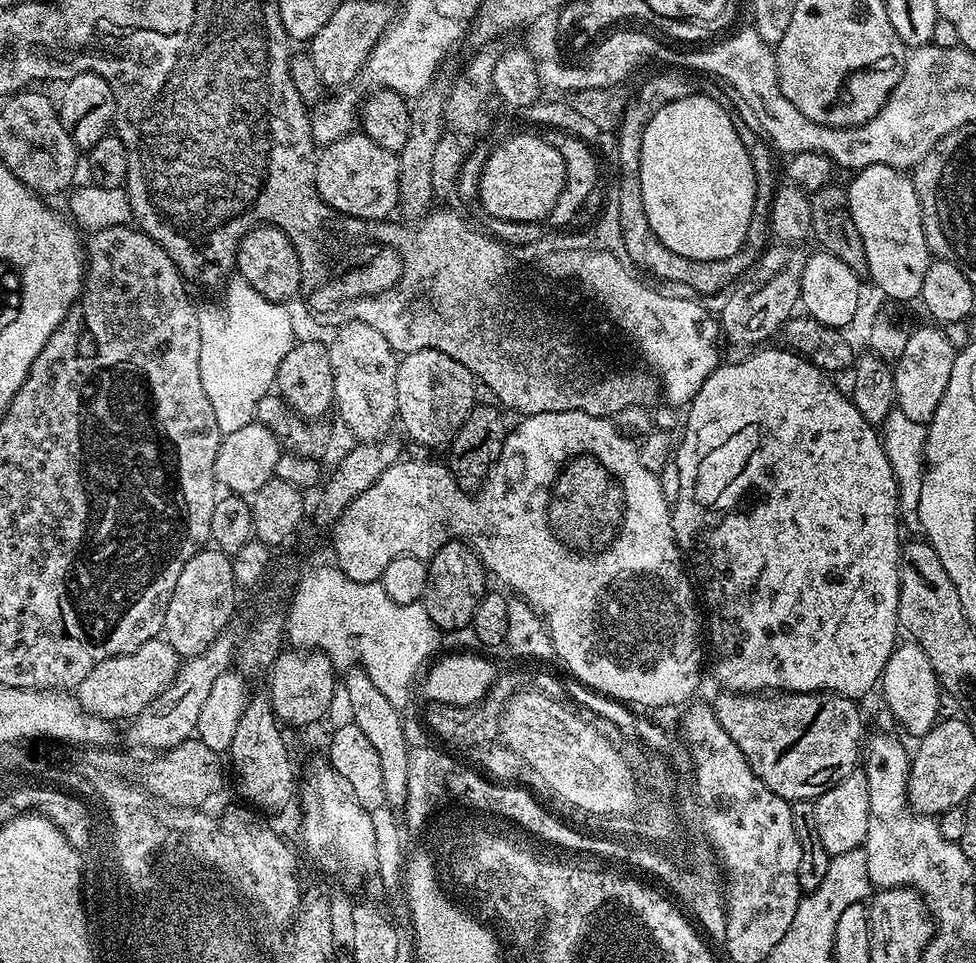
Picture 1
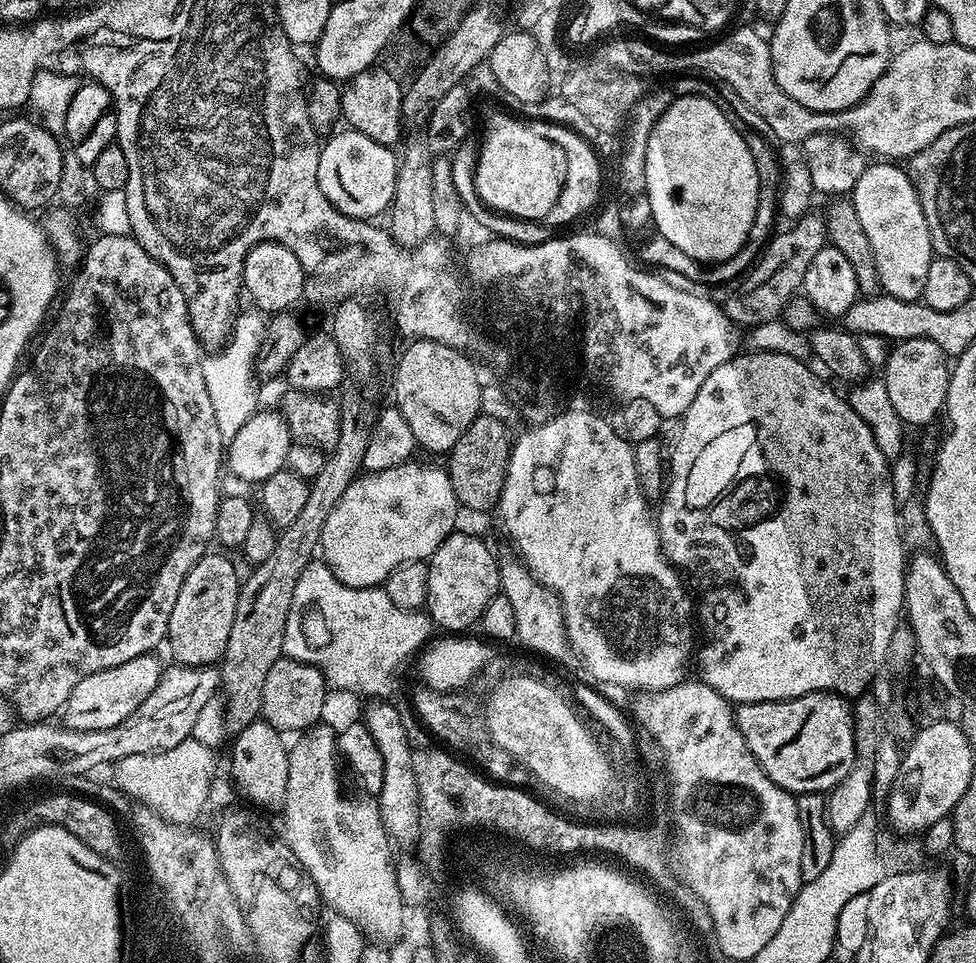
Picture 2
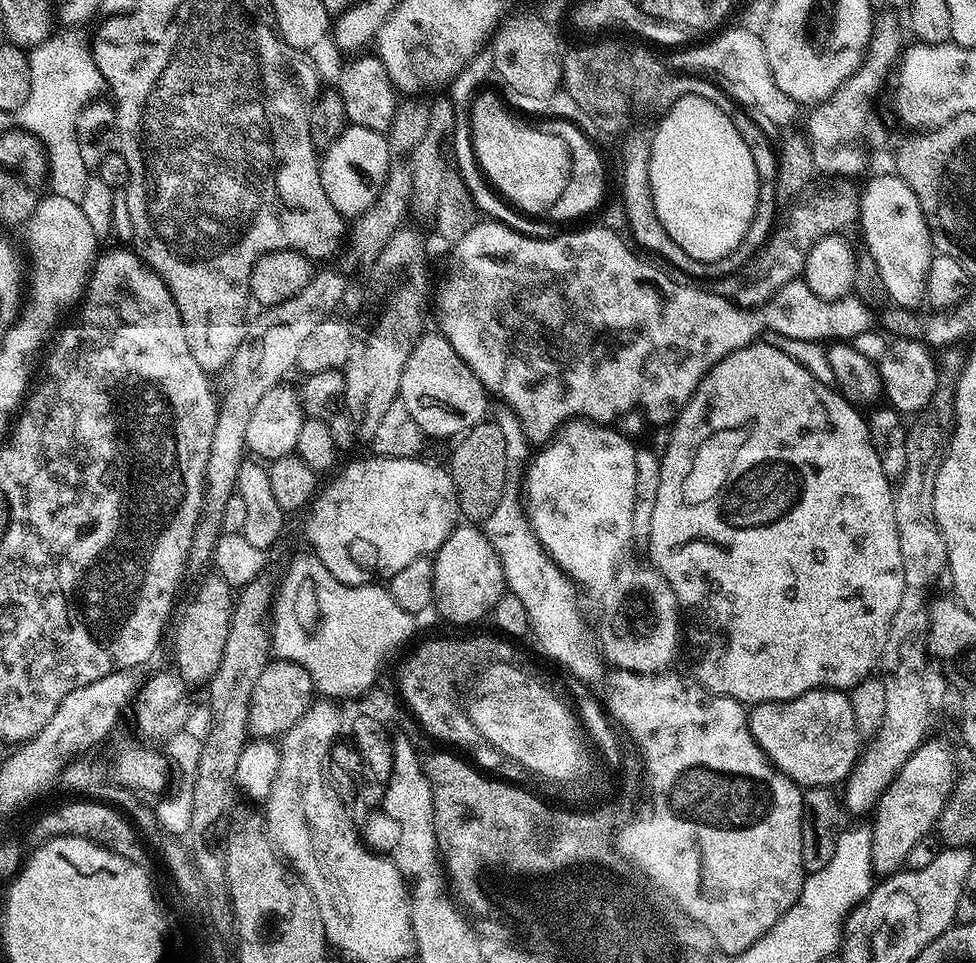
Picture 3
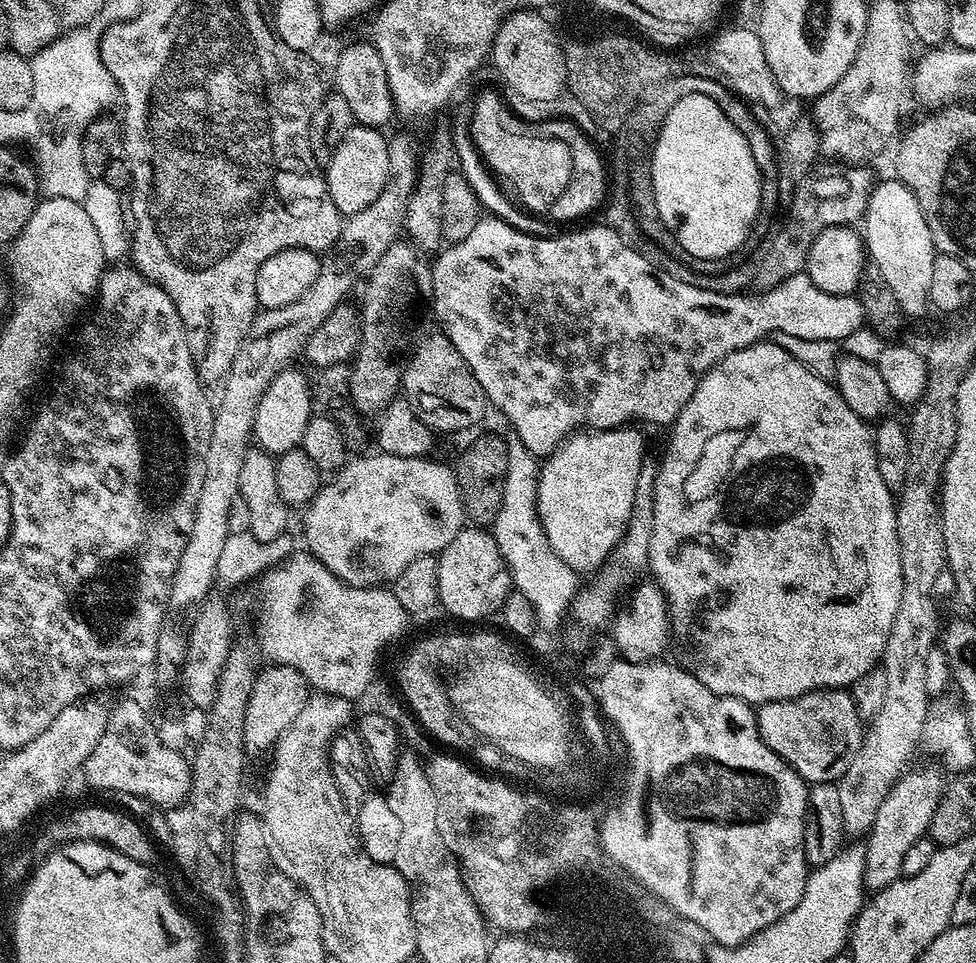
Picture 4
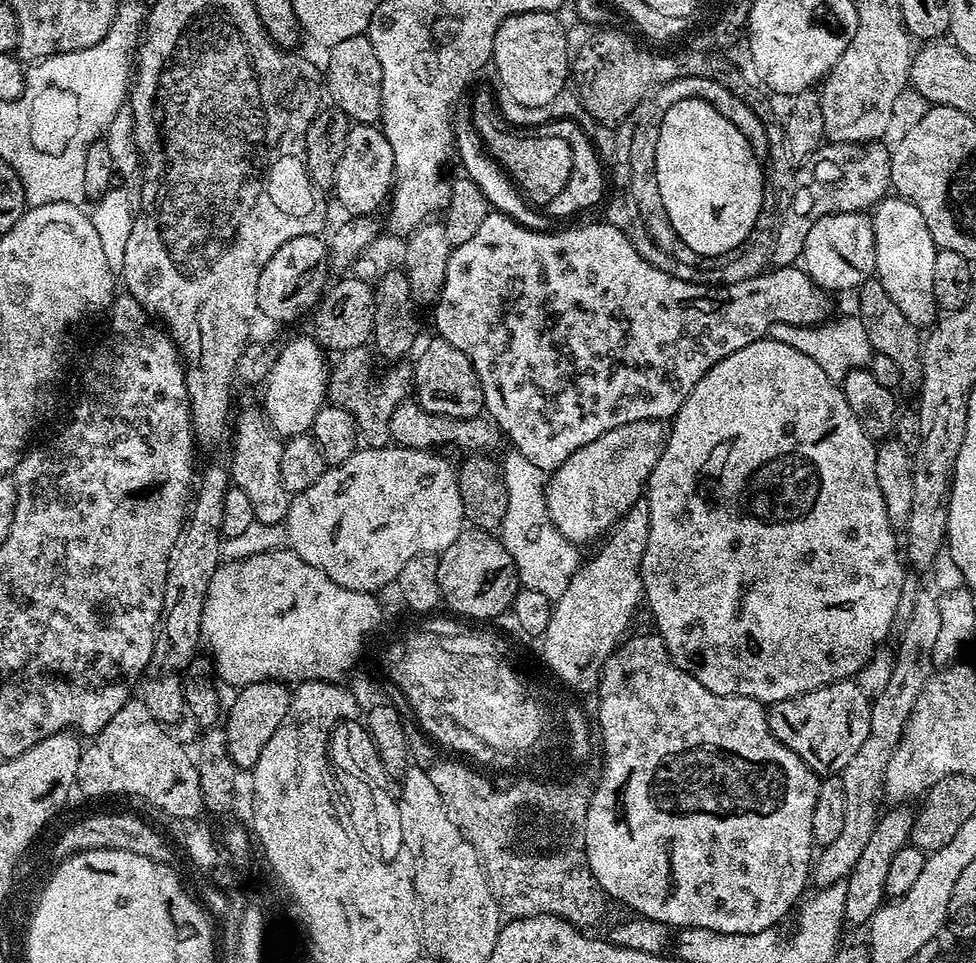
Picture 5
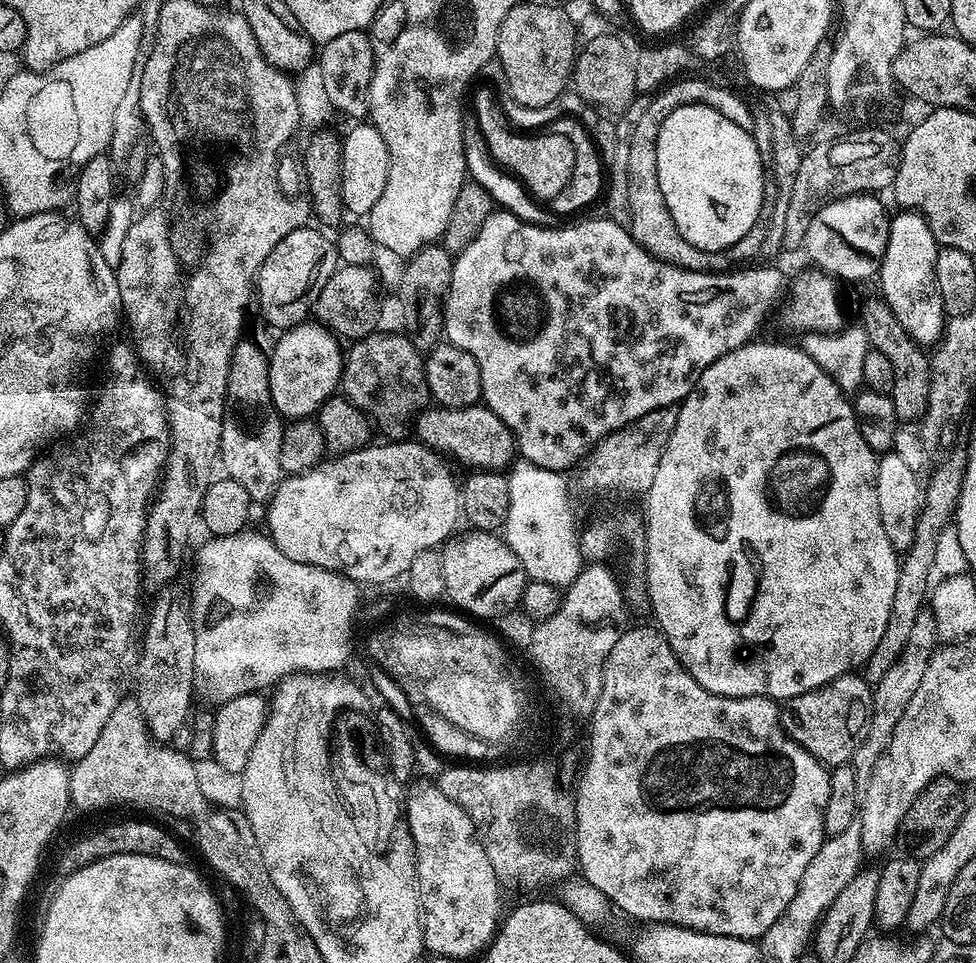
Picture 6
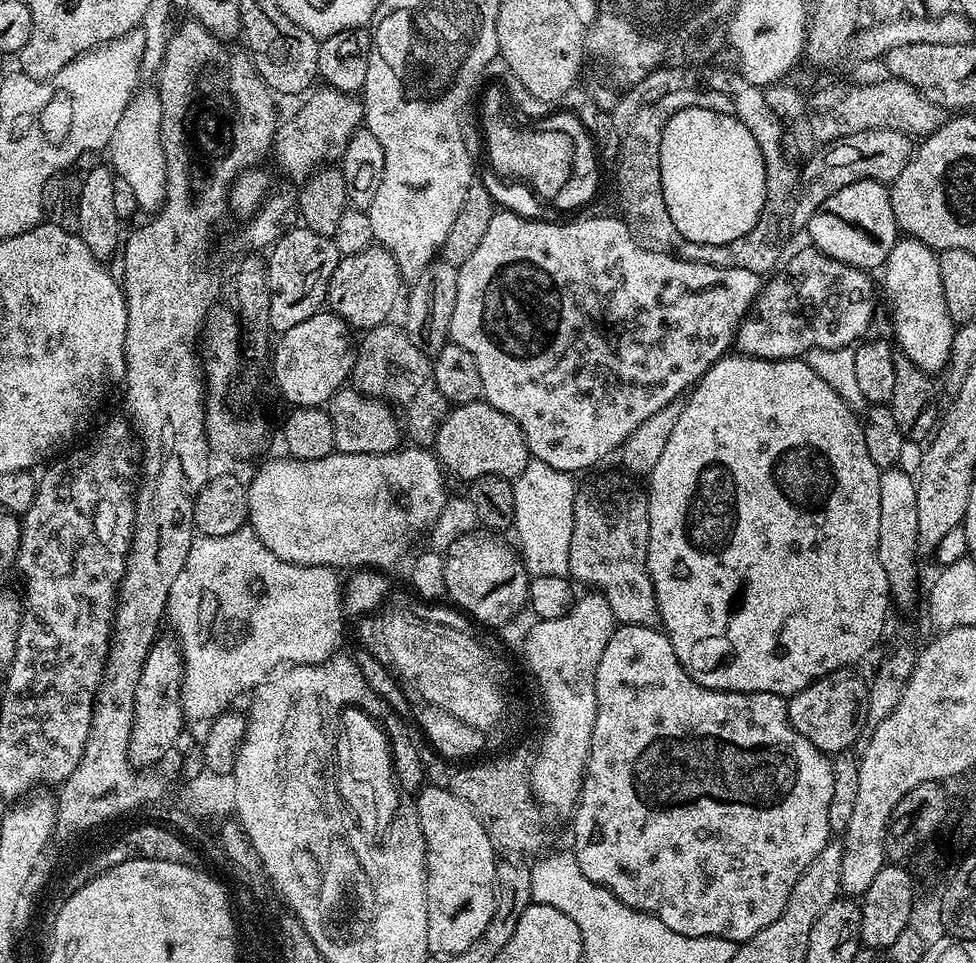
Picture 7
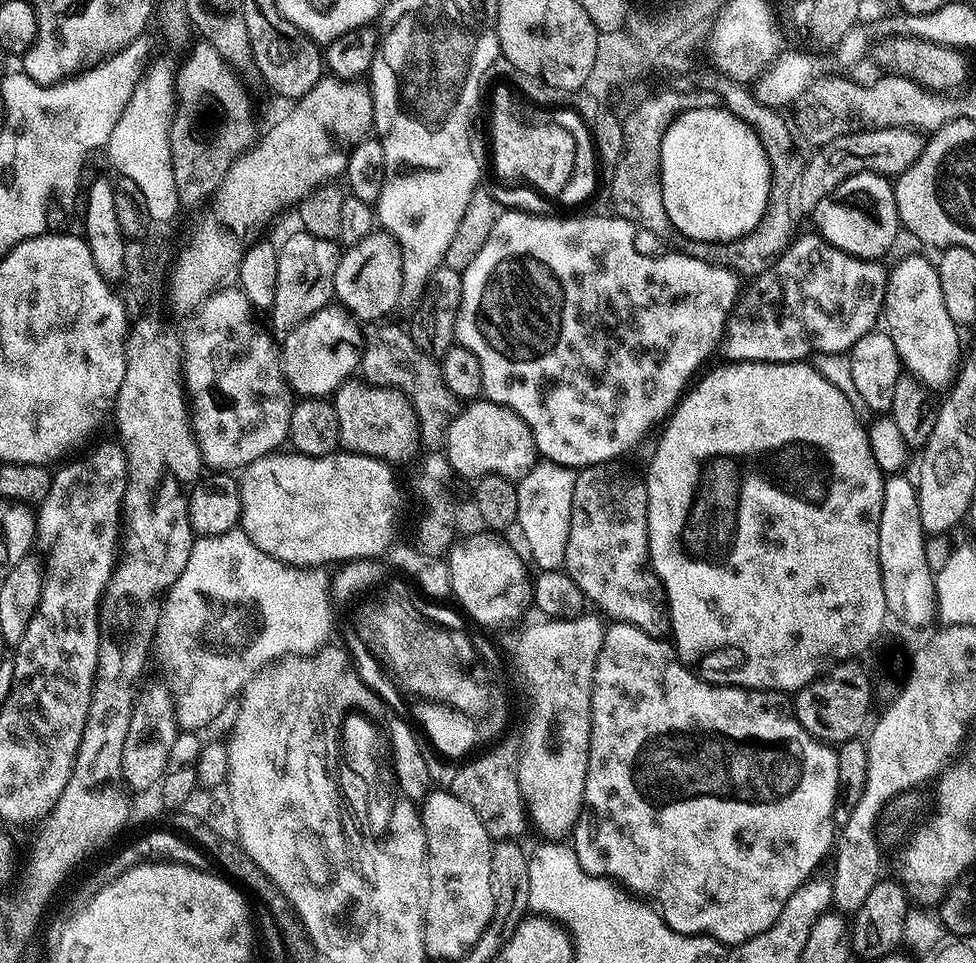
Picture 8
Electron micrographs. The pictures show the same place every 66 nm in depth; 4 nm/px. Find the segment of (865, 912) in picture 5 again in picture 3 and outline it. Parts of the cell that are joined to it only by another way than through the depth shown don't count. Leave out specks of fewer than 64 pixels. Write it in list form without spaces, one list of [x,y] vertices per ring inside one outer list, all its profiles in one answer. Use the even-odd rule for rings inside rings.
[[[925,739],[886,786],[870,820],[872,866],[877,873],[891,874],[905,867],[910,849],[918,838],[937,827],[942,810],[956,786],[956,756],[940,740]]]

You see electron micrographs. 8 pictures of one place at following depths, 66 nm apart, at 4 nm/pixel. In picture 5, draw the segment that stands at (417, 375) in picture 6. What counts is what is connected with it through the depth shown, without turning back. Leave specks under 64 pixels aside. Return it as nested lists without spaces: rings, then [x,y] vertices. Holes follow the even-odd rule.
[[[367,347],[351,348],[335,357],[328,373],[328,400],[345,408],[354,418],[357,449],[389,447],[392,439],[390,418],[399,404],[409,399],[414,392],[411,363],[393,363],[380,377],[376,377],[372,360],[373,353]]]

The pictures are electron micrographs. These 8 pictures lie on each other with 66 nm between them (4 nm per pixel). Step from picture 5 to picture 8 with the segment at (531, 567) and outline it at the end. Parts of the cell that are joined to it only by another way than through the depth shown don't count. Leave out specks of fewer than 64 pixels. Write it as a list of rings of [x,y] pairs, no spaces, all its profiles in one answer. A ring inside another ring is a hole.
[[[541,459],[516,484],[518,490],[518,529],[528,543],[527,555],[540,572],[564,567],[566,538],[570,538],[570,510],[574,498],[576,472],[571,468]]]

